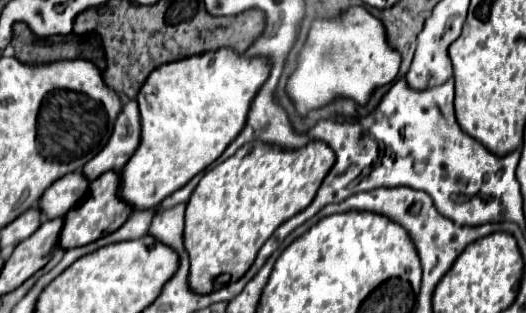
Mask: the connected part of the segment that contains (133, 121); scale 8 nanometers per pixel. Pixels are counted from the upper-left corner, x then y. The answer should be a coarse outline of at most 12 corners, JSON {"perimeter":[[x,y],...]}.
{"perimeter":[[123,98],[111,140],[83,168],[121,172],[141,136],[137,100]]}

